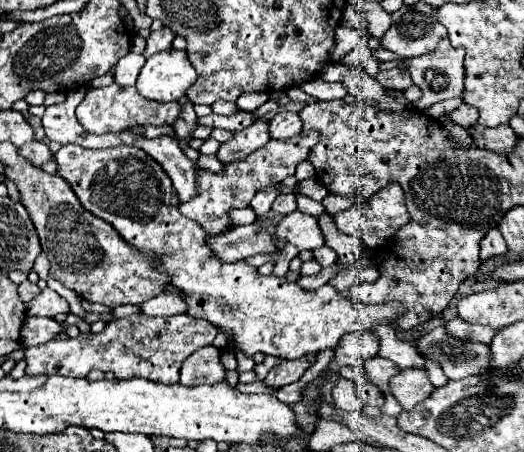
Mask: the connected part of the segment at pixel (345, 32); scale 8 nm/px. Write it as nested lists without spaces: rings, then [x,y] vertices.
[[[340,25],[340,29],[336,29],[336,49],[332,49],[332,59],[340,61],[344,59],[360,41],[360,35],[354,27],[344,27]]]

